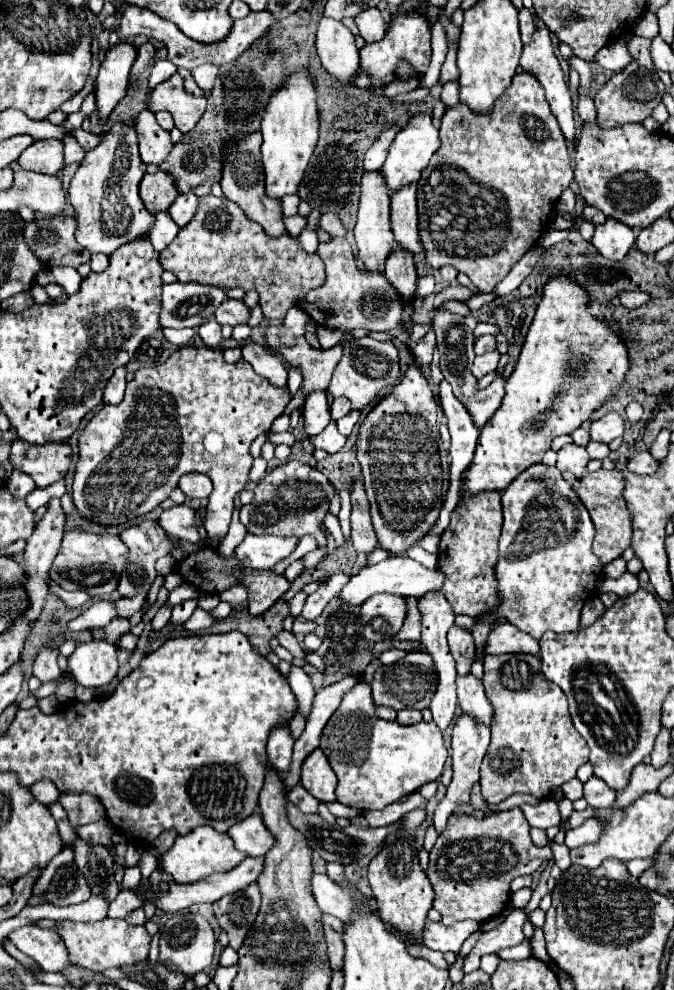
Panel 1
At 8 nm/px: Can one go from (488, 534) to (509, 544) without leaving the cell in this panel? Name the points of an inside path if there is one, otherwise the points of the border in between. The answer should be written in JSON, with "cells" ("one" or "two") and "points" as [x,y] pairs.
{"cells":"two","points":[[482,617],[484,612],[496,609],[497,605],[501,604],[496,578],[496,564],[499,560],[497,547],[503,528],[501,491]]}

